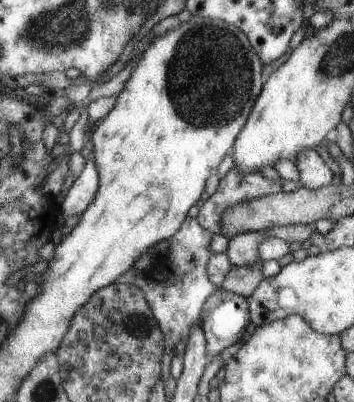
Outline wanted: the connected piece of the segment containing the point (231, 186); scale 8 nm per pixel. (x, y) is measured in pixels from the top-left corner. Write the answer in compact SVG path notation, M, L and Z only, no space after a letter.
M233 165L220 178L215 192L198 203L196 219L212 234L220 234L220 218L223 211L241 201L251 200L263 195L275 193L290 193L299 184L296 181L286 181L281 177L267 179L257 171L240 173Z

